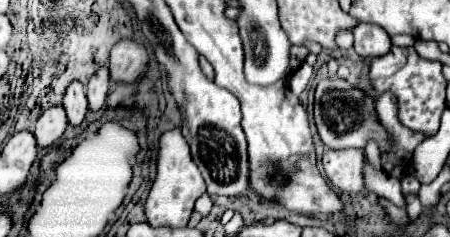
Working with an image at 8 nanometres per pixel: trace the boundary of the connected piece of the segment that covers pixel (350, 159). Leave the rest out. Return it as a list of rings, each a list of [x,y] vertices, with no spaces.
[[[327,150],[323,154],[323,168],[333,186],[341,192],[361,192],[365,188],[363,150]]]

